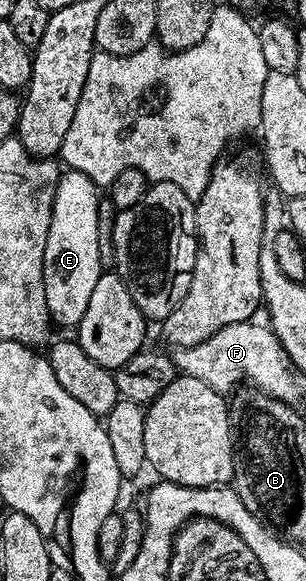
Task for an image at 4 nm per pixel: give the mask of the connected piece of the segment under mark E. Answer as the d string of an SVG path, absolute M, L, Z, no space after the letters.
M63 170L58 177L56 197L52 205L52 221L48 225L48 241L44 245L44 297L48 301L50 318L62 327L77 328L80 317L84 317L84 309L88 309L88 301L92 297L92 289L96 289L96 281L104 274L100 265L100 245L96 242L96 221L98 220L99 184L93 183L84 173Z

